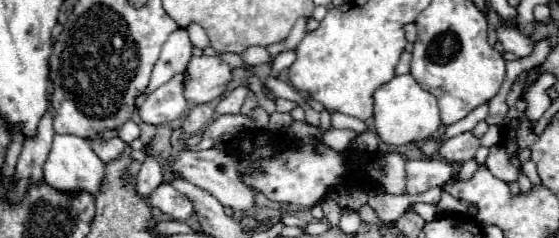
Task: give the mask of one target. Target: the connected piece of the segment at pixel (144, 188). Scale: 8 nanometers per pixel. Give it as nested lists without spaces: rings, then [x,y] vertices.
[[[147,156],[145,162],[141,164],[141,170],[135,180],[137,180],[139,196],[143,196],[143,198],[151,196],[163,184],[163,170],[161,170],[159,162],[155,158]]]

